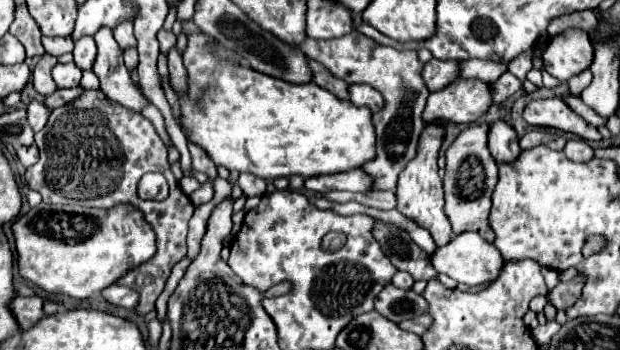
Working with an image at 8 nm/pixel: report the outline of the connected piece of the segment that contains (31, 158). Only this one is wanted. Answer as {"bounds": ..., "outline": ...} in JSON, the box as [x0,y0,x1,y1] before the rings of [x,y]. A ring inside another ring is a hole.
{"bounds":[17,145,39,167],"outline":[[[37,145],[19,147],[19,149],[17,149],[17,157],[19,157],[19,161],[21,161],[25,167],[29,167],[29,165],[37,163],[37,159],[39,159],[39,151],[37,151]]]}

